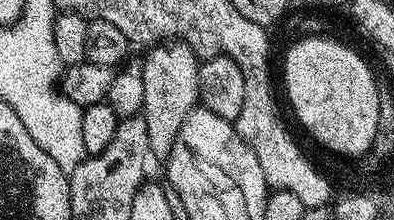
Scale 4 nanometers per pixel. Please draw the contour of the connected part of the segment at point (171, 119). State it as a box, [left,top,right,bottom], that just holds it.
[140,41,199,161]

